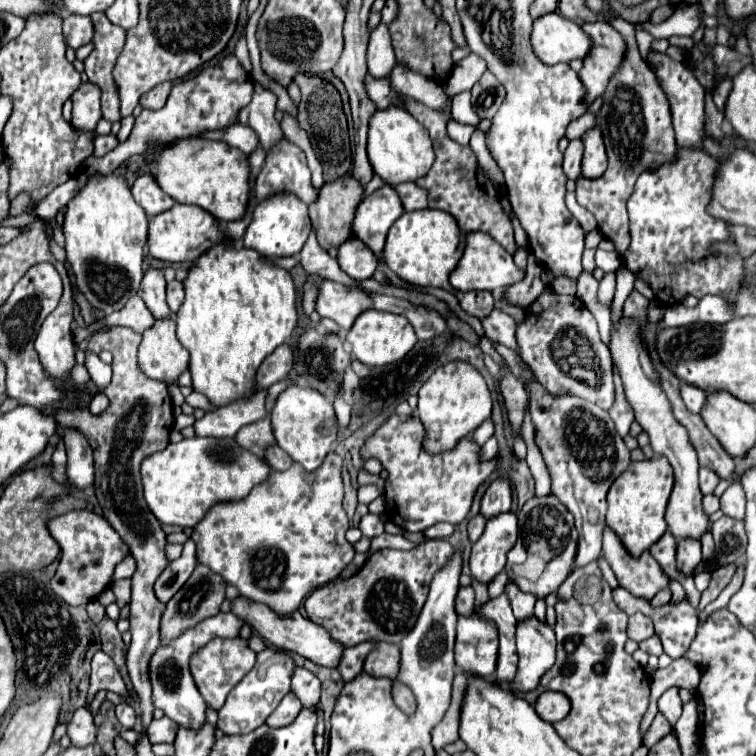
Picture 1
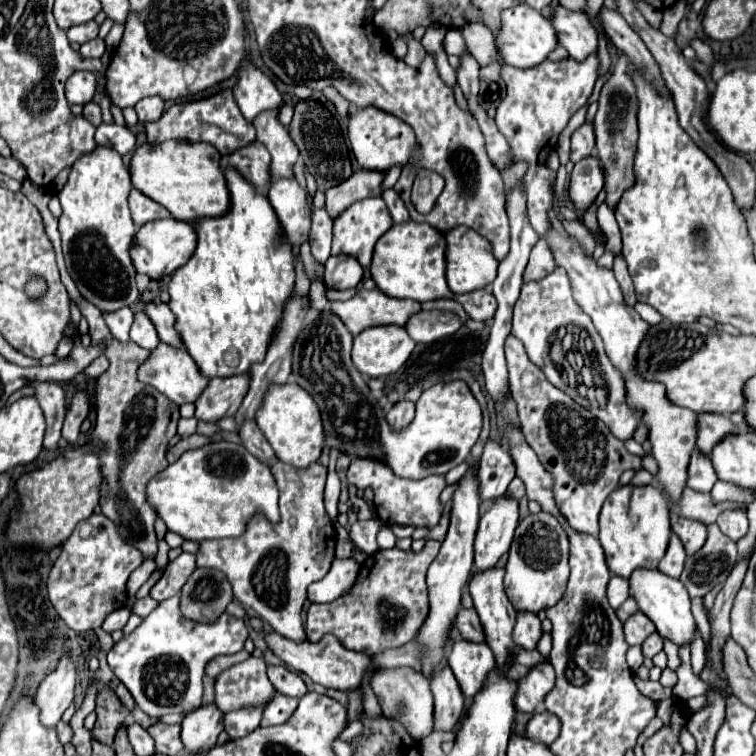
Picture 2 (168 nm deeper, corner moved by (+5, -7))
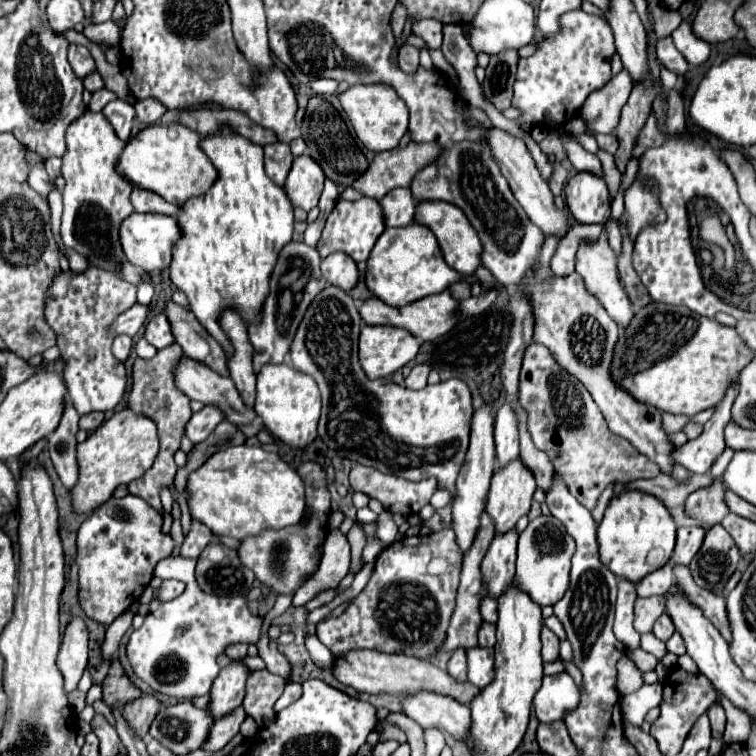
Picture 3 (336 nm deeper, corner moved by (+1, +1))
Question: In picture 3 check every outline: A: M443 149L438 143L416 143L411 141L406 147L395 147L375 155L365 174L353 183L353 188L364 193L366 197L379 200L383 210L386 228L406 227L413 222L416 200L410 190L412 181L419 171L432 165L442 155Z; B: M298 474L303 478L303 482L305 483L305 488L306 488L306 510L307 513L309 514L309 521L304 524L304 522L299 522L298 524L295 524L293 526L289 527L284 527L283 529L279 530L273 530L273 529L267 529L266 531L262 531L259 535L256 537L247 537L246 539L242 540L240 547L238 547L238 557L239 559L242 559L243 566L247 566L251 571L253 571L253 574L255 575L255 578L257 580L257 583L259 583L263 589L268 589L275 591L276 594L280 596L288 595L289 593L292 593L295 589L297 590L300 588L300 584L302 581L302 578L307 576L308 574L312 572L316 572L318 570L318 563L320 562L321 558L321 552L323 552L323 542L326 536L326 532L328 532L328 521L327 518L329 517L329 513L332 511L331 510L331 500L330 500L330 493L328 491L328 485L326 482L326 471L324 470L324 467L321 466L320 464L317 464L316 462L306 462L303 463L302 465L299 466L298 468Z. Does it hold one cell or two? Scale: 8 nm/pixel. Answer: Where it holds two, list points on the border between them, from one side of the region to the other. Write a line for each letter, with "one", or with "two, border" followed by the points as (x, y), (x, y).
A: two, border (409, 188), (393, 188), (380, 200)
B: one

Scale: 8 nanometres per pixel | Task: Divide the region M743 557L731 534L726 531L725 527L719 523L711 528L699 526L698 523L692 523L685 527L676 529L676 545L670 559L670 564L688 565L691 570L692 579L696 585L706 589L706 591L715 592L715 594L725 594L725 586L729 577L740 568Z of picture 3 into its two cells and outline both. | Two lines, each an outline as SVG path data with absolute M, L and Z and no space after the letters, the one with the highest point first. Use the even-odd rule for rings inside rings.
M692 523L685 527L676 529L676 545L670 559L670 564L689 565L703 546L704 536L708 528L699 526L698 523Z
M719 523L708 528L703 546L688 567L696 585L715 594L725 594L729 577L740 568L739 561L740 564L743 561L741 552L731 534Z

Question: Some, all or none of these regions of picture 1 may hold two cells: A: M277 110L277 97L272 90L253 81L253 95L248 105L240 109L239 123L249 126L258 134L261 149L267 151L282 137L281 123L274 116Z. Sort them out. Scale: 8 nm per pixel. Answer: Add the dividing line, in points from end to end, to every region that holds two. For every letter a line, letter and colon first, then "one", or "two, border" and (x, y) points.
A: one

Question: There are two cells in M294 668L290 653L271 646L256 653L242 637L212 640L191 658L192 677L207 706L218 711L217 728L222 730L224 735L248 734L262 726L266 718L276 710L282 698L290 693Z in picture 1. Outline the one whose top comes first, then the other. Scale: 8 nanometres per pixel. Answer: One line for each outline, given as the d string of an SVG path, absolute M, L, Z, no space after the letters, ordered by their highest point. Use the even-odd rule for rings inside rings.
M242 637L215 639L196 652L191 658L191 673L207 706L216 711L224 706L230 691L254 668L256 660L257 653L248 647L247 640Z
M268 646L257 653L254 668L244 676L218 710L217 728L224 735L248 734L266 722L266 718L276 710L282 698L291 691L294 661L290 653Z

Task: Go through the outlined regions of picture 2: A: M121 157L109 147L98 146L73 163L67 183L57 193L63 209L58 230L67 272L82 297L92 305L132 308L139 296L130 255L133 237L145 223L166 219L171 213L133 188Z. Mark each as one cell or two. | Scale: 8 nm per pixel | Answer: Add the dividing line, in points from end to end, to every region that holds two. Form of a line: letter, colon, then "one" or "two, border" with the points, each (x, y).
A: two, border (132, 187), (128, 194), (127, 206), (130, 217), (137, 228)

